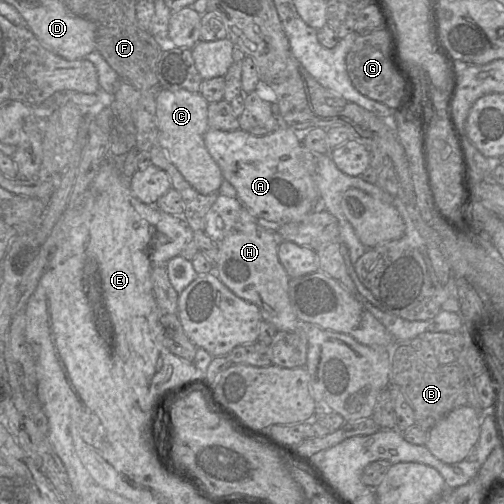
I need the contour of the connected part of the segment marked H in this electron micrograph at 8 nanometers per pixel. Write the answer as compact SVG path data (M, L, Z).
M260 225L257 228L232 231L218 243L213 273L236 296L255 304L260 310L262 320L274 324L279 331L295 331L299 328L299 319L289 298L290 277L278 257L280 242L276 230Z

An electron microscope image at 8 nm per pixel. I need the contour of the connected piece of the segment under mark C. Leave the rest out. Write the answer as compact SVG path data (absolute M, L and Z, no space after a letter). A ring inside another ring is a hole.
M164 88L156 92L159 143L183 178L202 195L218 194L224 181L219 166L209 154L204 142L204 135L209 129L208 105L199 92Z

